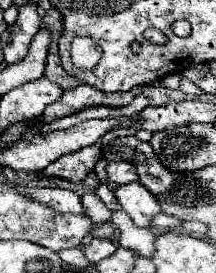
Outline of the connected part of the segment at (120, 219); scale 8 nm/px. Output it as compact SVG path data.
M123 209L111 211L111 223L117 225L119 231L121 231L119 243L123 247L131 247L139 255L151 257L151 253L153 253L153 241L155 241L155 235L153 235L151 229L139 229L137 225L133 225L133 219L129 219L123 213Z

